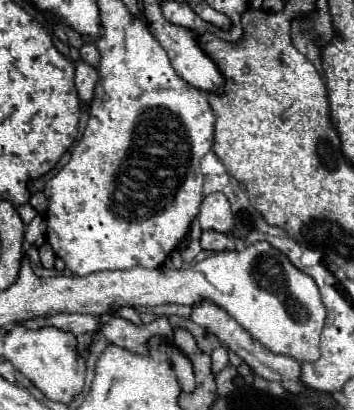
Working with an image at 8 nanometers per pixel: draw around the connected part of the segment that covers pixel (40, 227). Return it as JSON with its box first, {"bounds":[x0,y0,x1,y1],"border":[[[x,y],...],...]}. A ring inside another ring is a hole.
{"bounds":[25,215,47,247],"border":[[[37,215],[29,225],[27,225],[27,231],[25,231],[25,239],[35,245],[35,247],[41,247],[45,243],[45,229],[47,229],[47,223],[43,219],[43,215]]]}

